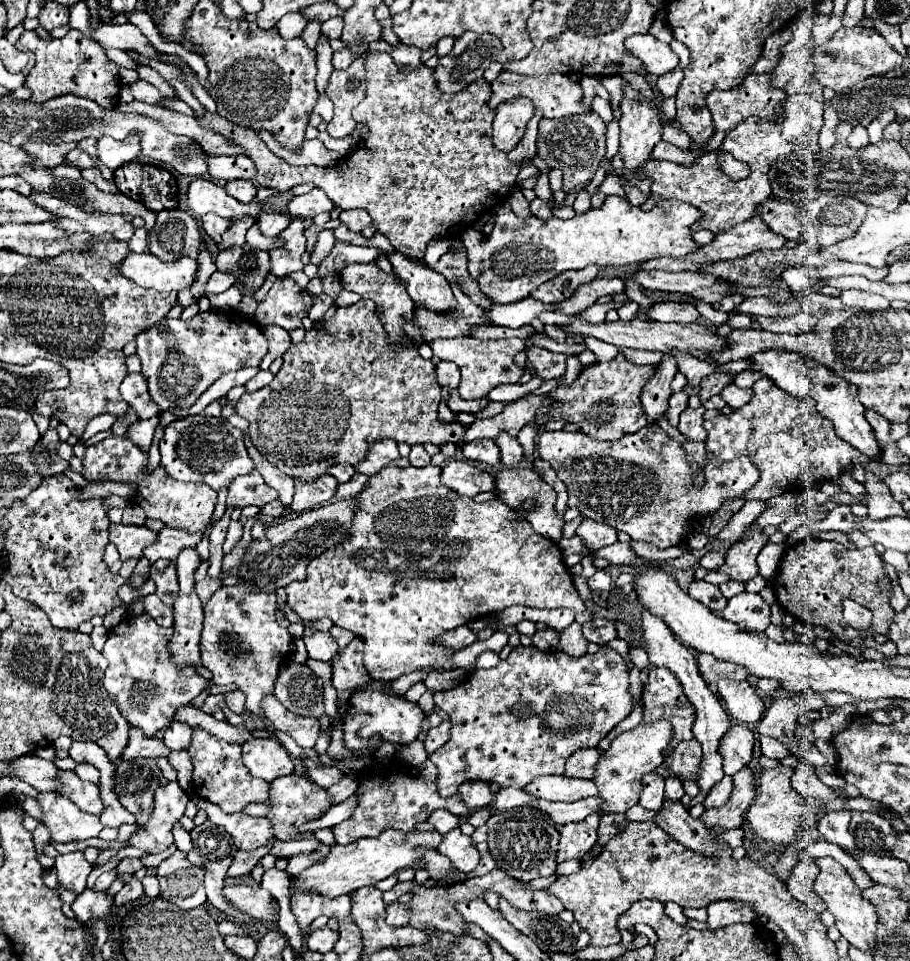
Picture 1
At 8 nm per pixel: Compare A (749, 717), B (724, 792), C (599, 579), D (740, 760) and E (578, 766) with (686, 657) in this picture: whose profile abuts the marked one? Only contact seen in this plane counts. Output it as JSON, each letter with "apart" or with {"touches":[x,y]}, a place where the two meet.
{"A":{"touches":[729,717]},"B":{"touches":[715,783]},"C":"apart","D":{"touches":[719,751]},"E":"apart"}

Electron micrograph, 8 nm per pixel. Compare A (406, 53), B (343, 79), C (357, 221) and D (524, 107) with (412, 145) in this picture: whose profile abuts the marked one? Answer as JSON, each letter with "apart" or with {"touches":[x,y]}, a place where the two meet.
{"A":{"touches":[398,68]},"B":{"touches":[365,91]},"C":{"touches":[364,211]},"D":{"touches":[492,134]}}

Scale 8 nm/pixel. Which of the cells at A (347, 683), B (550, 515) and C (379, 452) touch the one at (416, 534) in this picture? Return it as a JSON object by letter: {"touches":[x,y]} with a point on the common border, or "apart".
{"A":{"touches":[362,658]},"B":{"touches":[538,532]},"C":{"touches":[383,467]}}

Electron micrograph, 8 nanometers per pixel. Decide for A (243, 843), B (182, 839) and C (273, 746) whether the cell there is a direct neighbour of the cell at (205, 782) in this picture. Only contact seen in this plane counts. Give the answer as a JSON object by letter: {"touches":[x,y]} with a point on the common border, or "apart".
{"A":{"touches":[216,804]},"B":"apart","C":{"touches":[248,770]}}

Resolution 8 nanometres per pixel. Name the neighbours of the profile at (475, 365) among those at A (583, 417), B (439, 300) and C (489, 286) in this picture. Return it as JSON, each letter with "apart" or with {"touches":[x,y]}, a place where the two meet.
{"A":"apart","B":"apart","C":"apart"}

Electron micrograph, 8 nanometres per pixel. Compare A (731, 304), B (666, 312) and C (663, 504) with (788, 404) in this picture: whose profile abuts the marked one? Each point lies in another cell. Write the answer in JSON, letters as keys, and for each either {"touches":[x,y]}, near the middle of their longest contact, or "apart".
{"A":"apart","B":"apart","C":{"touches":[736,458]}}

